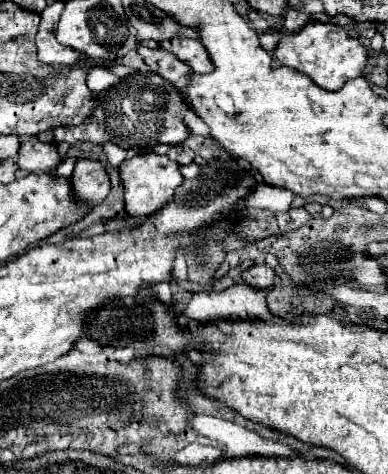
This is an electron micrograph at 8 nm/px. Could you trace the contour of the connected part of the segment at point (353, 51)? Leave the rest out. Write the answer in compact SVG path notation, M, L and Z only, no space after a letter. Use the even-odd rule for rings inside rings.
M308 22L292 36L284 36L276 44L273 58L280 60L280 64L284 66L304 72L312 78L314 84L318 84L324 90L340 90L346 84L346 80L364 74L368 66L368 50L364 48L364 44L358 38L348 36L344 28L332 22Z

